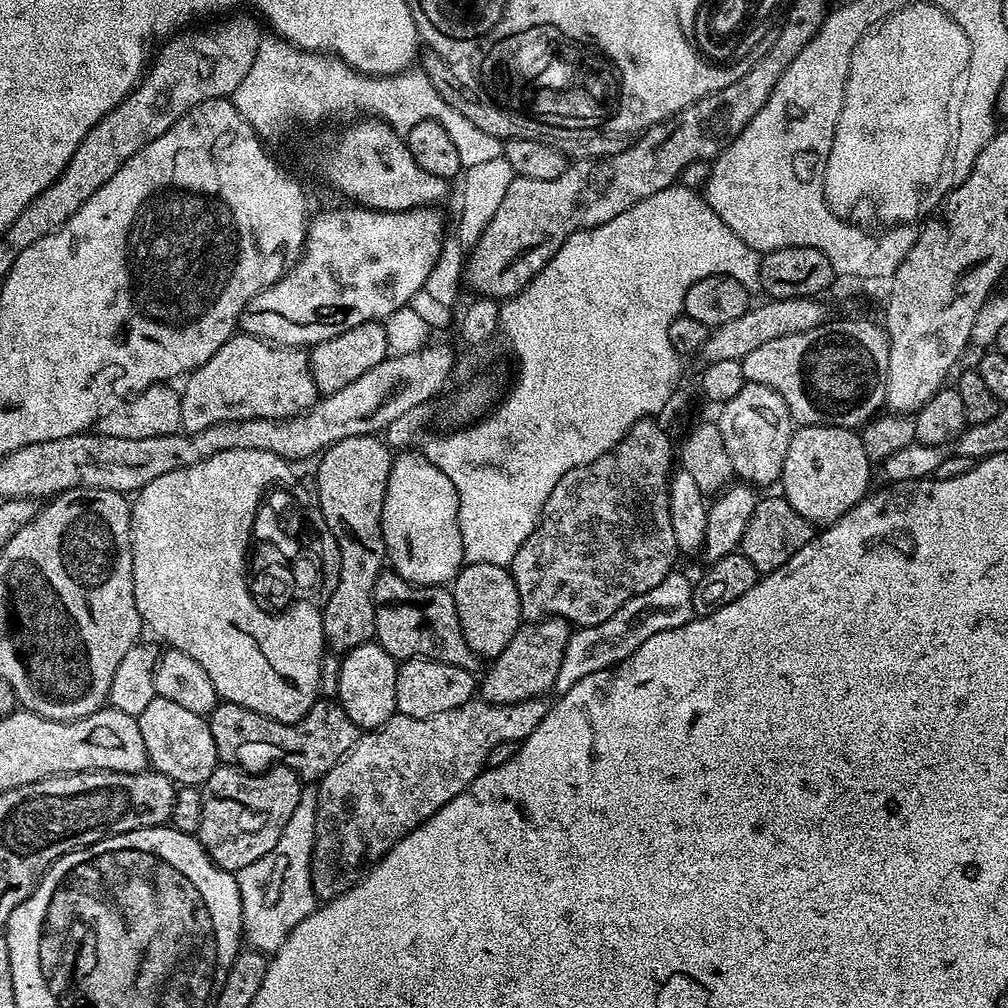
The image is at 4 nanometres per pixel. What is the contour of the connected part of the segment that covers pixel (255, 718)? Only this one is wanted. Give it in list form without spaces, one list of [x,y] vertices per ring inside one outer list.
[[[332,698],[317,699],[312,709],[293,724],[283,724],[266,718],[254,710],[246,710],[246,706],[227,702],[217,703],[215,710],[207,717],[207,722],[210,726],[210,734],[214,734],[217,757],[225,765],[257,774],[264,772],[267,768],[279,766],[288,768],[304,782],[320,781],[354,747],[362,735],[361,729],[357,728],[354,722],[350,722],[350,714],[346,714],[341,704]]]

